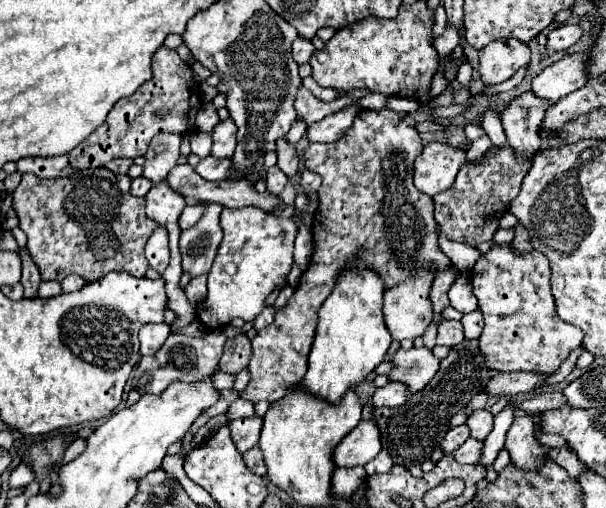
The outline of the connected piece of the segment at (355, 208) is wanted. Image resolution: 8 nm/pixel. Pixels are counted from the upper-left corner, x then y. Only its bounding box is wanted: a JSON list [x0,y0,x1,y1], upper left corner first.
[241,110,451,404]

